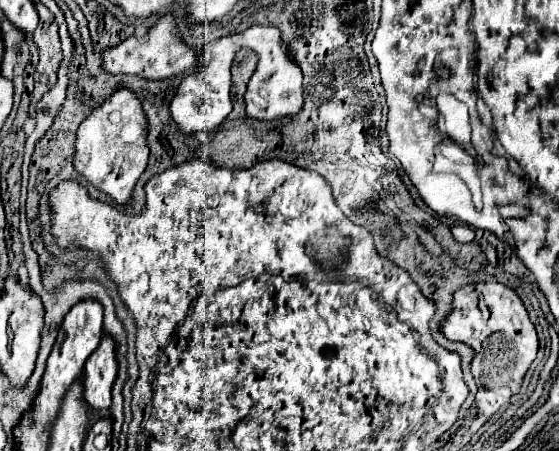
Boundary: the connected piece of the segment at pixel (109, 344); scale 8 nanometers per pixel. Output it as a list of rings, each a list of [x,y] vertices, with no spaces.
[[[104,334],[98,348],[84,366],[84,400],[94,410],[108,410],[112,404],[112,386],[118,376],[116,342]]]

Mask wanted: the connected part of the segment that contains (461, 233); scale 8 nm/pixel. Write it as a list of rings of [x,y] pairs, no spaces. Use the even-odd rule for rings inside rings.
[[[460,224],[460,226],[454,226],[452,228],[452,236],[454,236],[456,242],[468,244],[468,242],[474,240],[474,230],[470,226],[466,226],[466,224]]]

